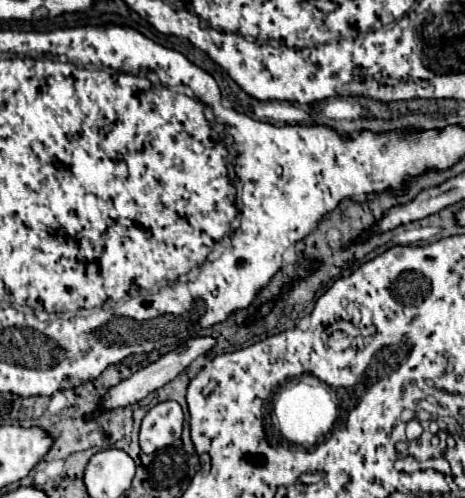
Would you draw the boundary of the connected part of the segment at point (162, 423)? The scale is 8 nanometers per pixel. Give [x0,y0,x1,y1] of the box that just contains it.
[141,402,183,454]

